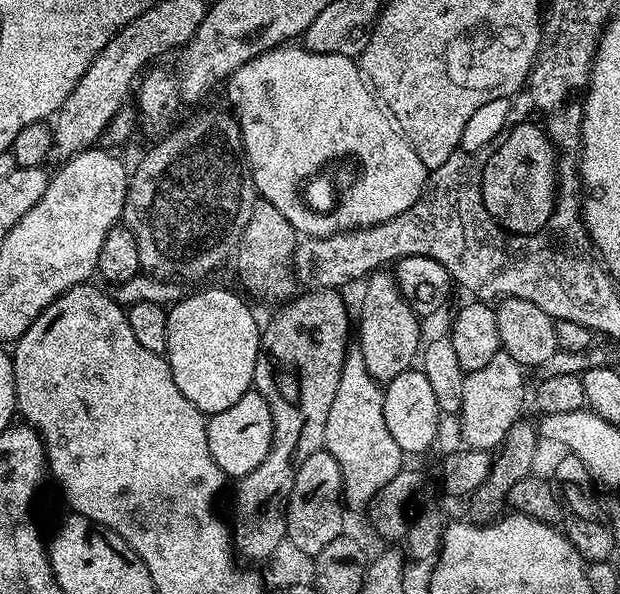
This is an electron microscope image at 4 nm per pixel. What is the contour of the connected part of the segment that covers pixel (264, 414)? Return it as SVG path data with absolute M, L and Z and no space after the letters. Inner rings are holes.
M258 390L245 393L229 410L214 413L207 422L207 441L209 454L213 454L213 462L223 472L224 477L238 478L248 476L265 458L271 449L275 423L271 413L268 397L263 397Z

